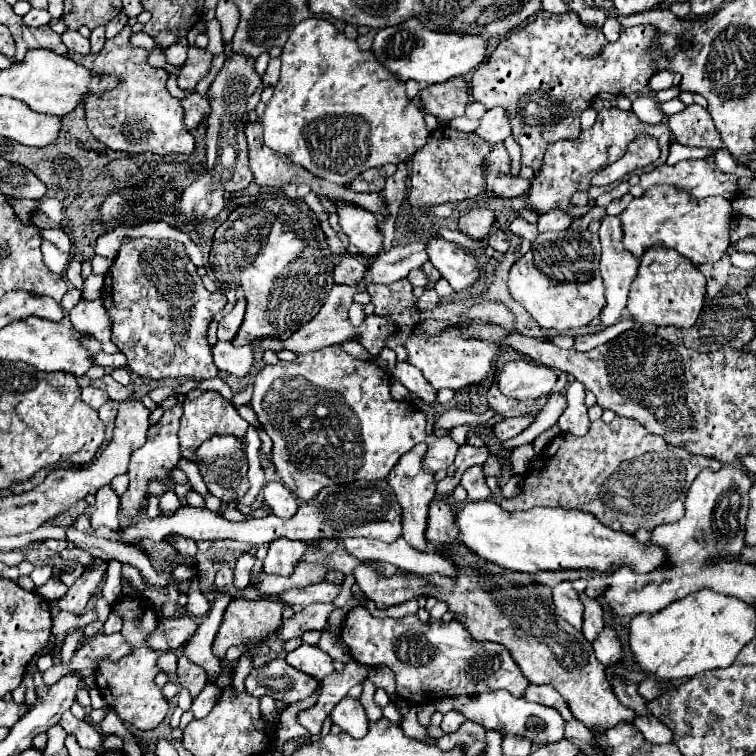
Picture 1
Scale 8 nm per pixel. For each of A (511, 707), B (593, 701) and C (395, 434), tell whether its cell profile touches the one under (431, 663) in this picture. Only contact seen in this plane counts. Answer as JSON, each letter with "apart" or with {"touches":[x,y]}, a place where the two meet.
{"A":{"touches":[481,693]},"B":{"touches":[495,642]},"C":"apart"}

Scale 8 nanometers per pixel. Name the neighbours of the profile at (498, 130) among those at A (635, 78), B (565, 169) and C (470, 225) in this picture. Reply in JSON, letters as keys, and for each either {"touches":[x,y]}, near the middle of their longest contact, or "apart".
{"A":{"touches":[508,115]},"B":"apart","C":"apart"}

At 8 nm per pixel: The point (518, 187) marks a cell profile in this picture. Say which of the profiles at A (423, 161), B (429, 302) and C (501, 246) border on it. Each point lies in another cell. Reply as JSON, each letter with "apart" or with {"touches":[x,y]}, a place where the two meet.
{"A":{"touches":[485,167]},"B":"apart","C":"apart"}

